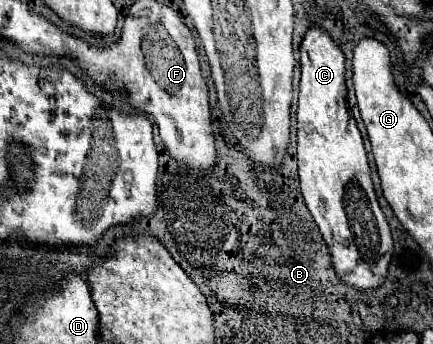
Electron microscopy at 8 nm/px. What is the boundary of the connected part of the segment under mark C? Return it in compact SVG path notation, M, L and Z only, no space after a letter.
M311 27L301 43L297 163L301 195L329 247L333 271L357 291L379 289L393 257L391 229L373 191L361 133L347 109L345 57L335 41L317 27Z

